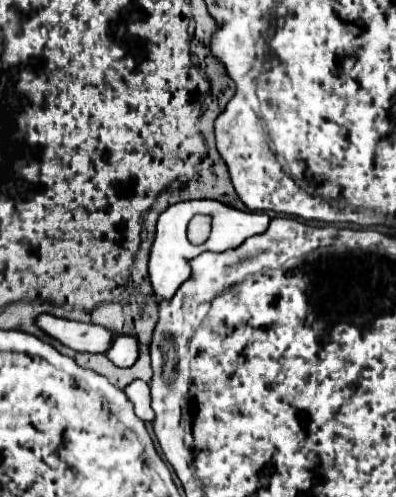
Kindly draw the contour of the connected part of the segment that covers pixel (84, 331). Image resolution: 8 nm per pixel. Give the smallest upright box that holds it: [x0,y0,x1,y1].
[35,314,113,352]

